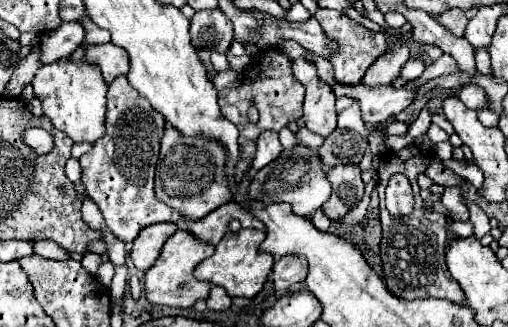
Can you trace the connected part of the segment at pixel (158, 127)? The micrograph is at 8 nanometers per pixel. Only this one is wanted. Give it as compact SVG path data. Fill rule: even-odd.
M126 75L116 77L108 87L108 113L106 113L106 135L98 139L92 145L92 151L86 153L80 159L82 165L82 185L86 187L86 193L98 203L102 217L106 221L106 227L118 235L122 241L134 241L138 231L152 223L162 221L178 221L180 215L172 211L172 207L160 203L154 197L154 169L158 161L160 151L160 139L164 137L164 119L160 113L156 113L148 101L140 99L138 91L132 89Z

